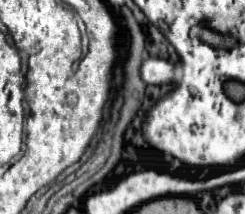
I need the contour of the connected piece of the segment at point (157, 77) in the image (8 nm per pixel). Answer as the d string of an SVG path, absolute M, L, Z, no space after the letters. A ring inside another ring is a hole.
M146 58L142 64L142 78L146 80L146 84L156 84L156 86L172 84L176 78L174 64L162 58Z

